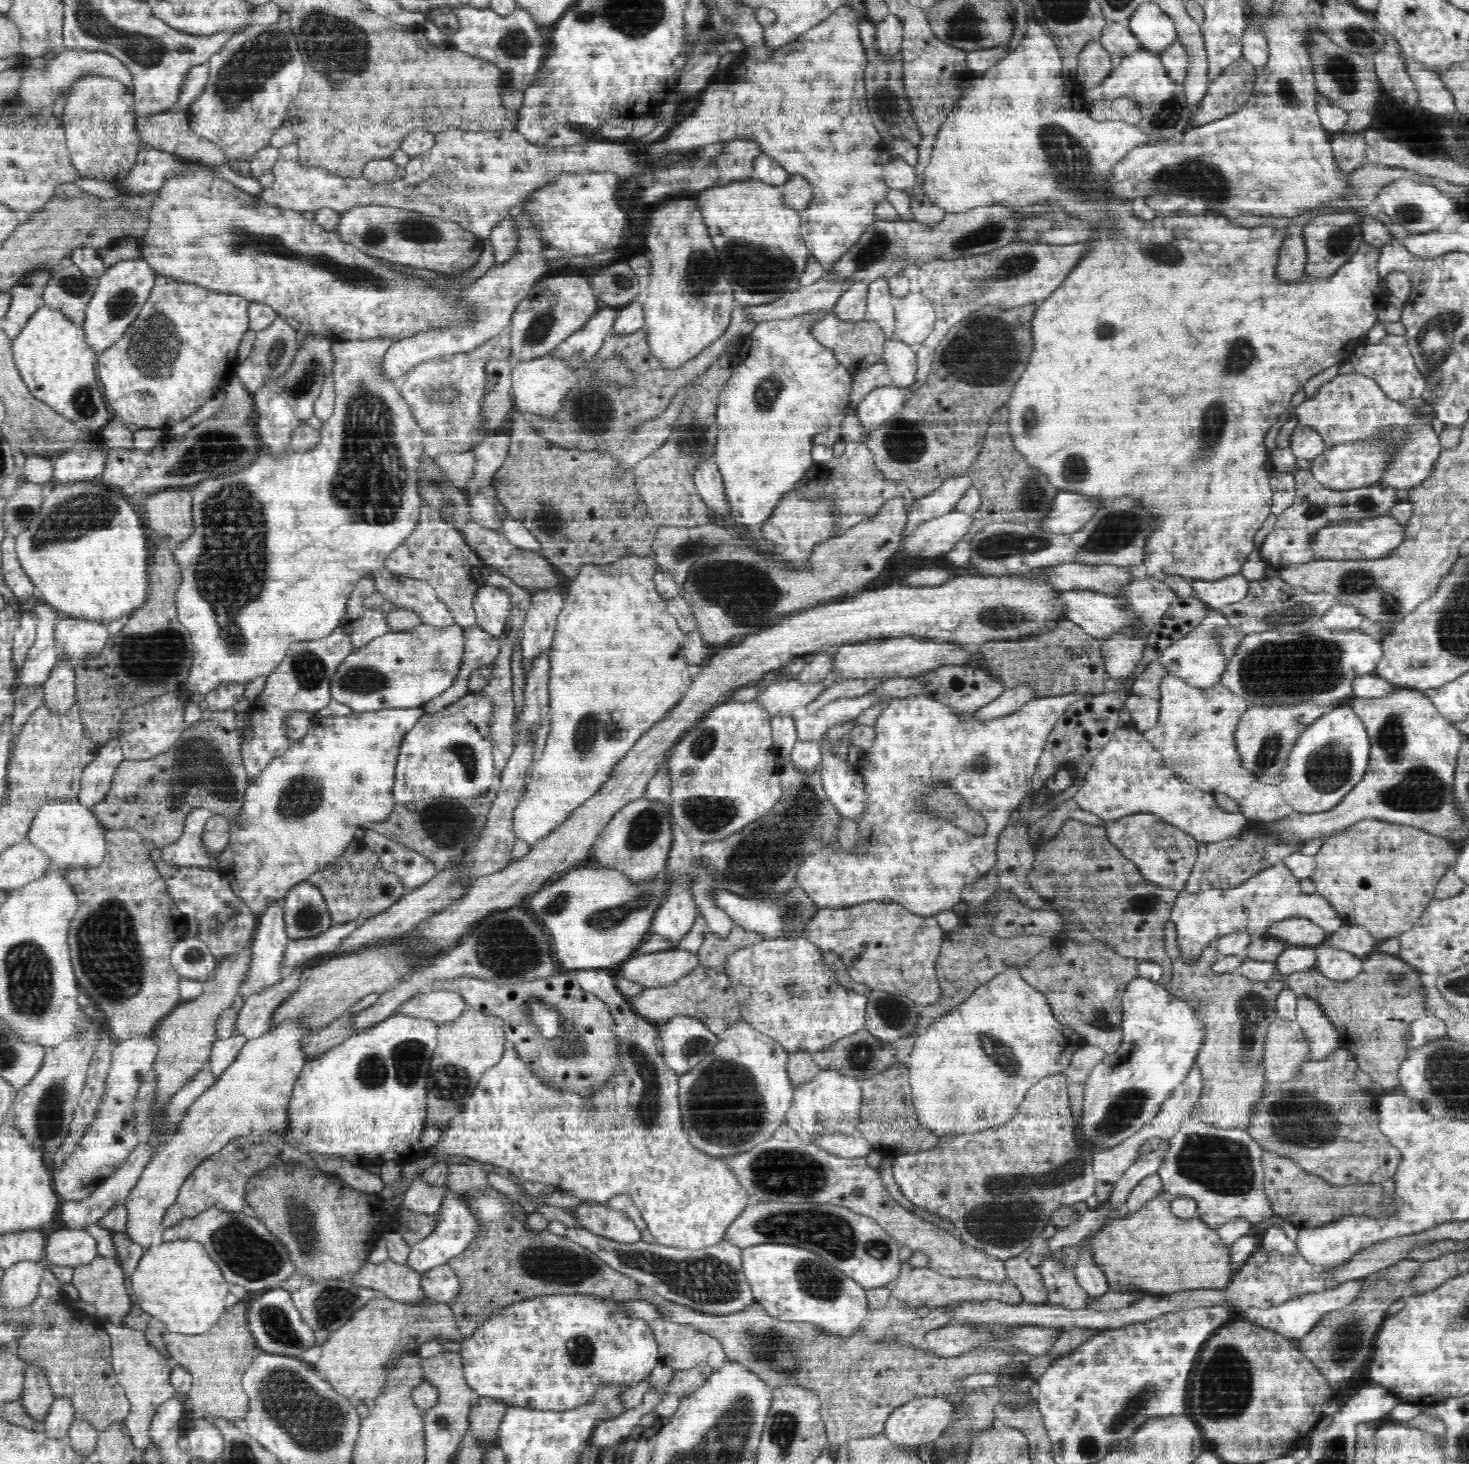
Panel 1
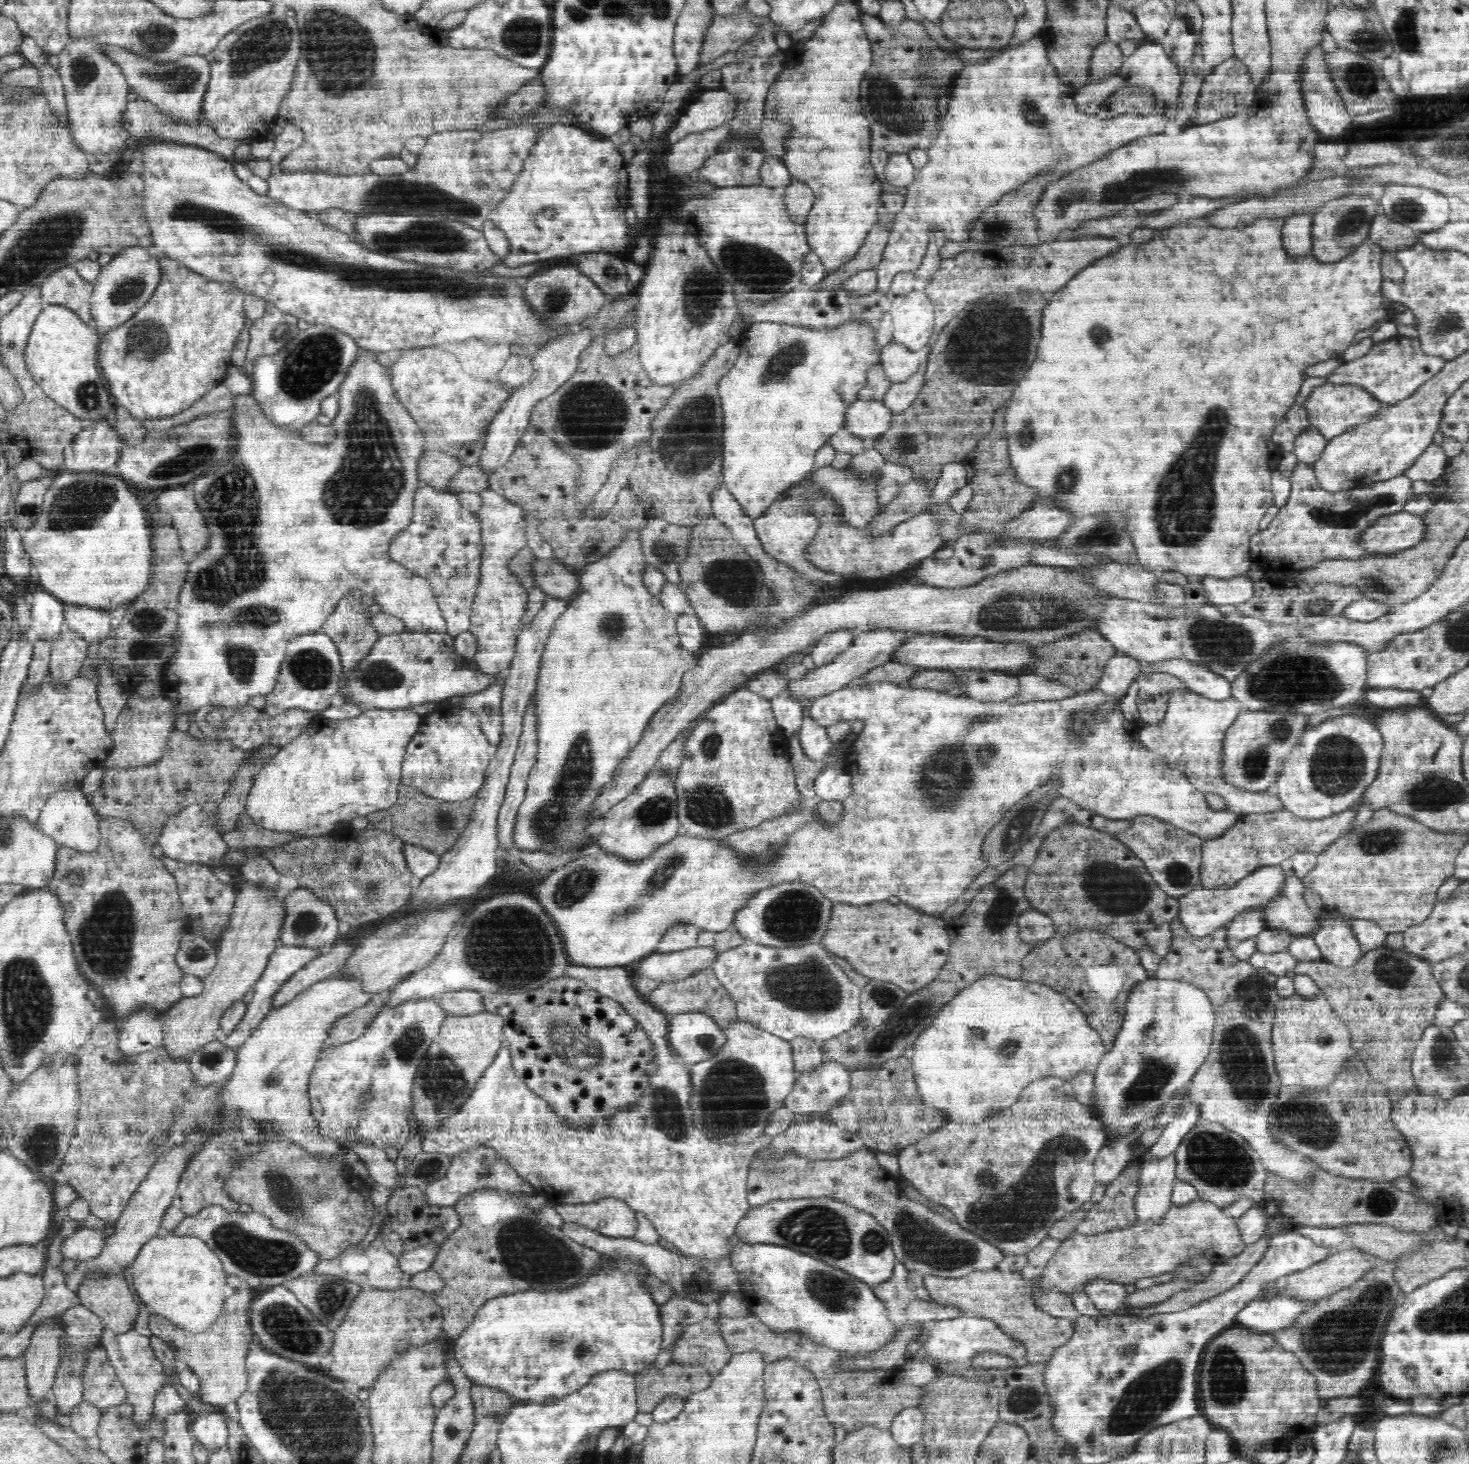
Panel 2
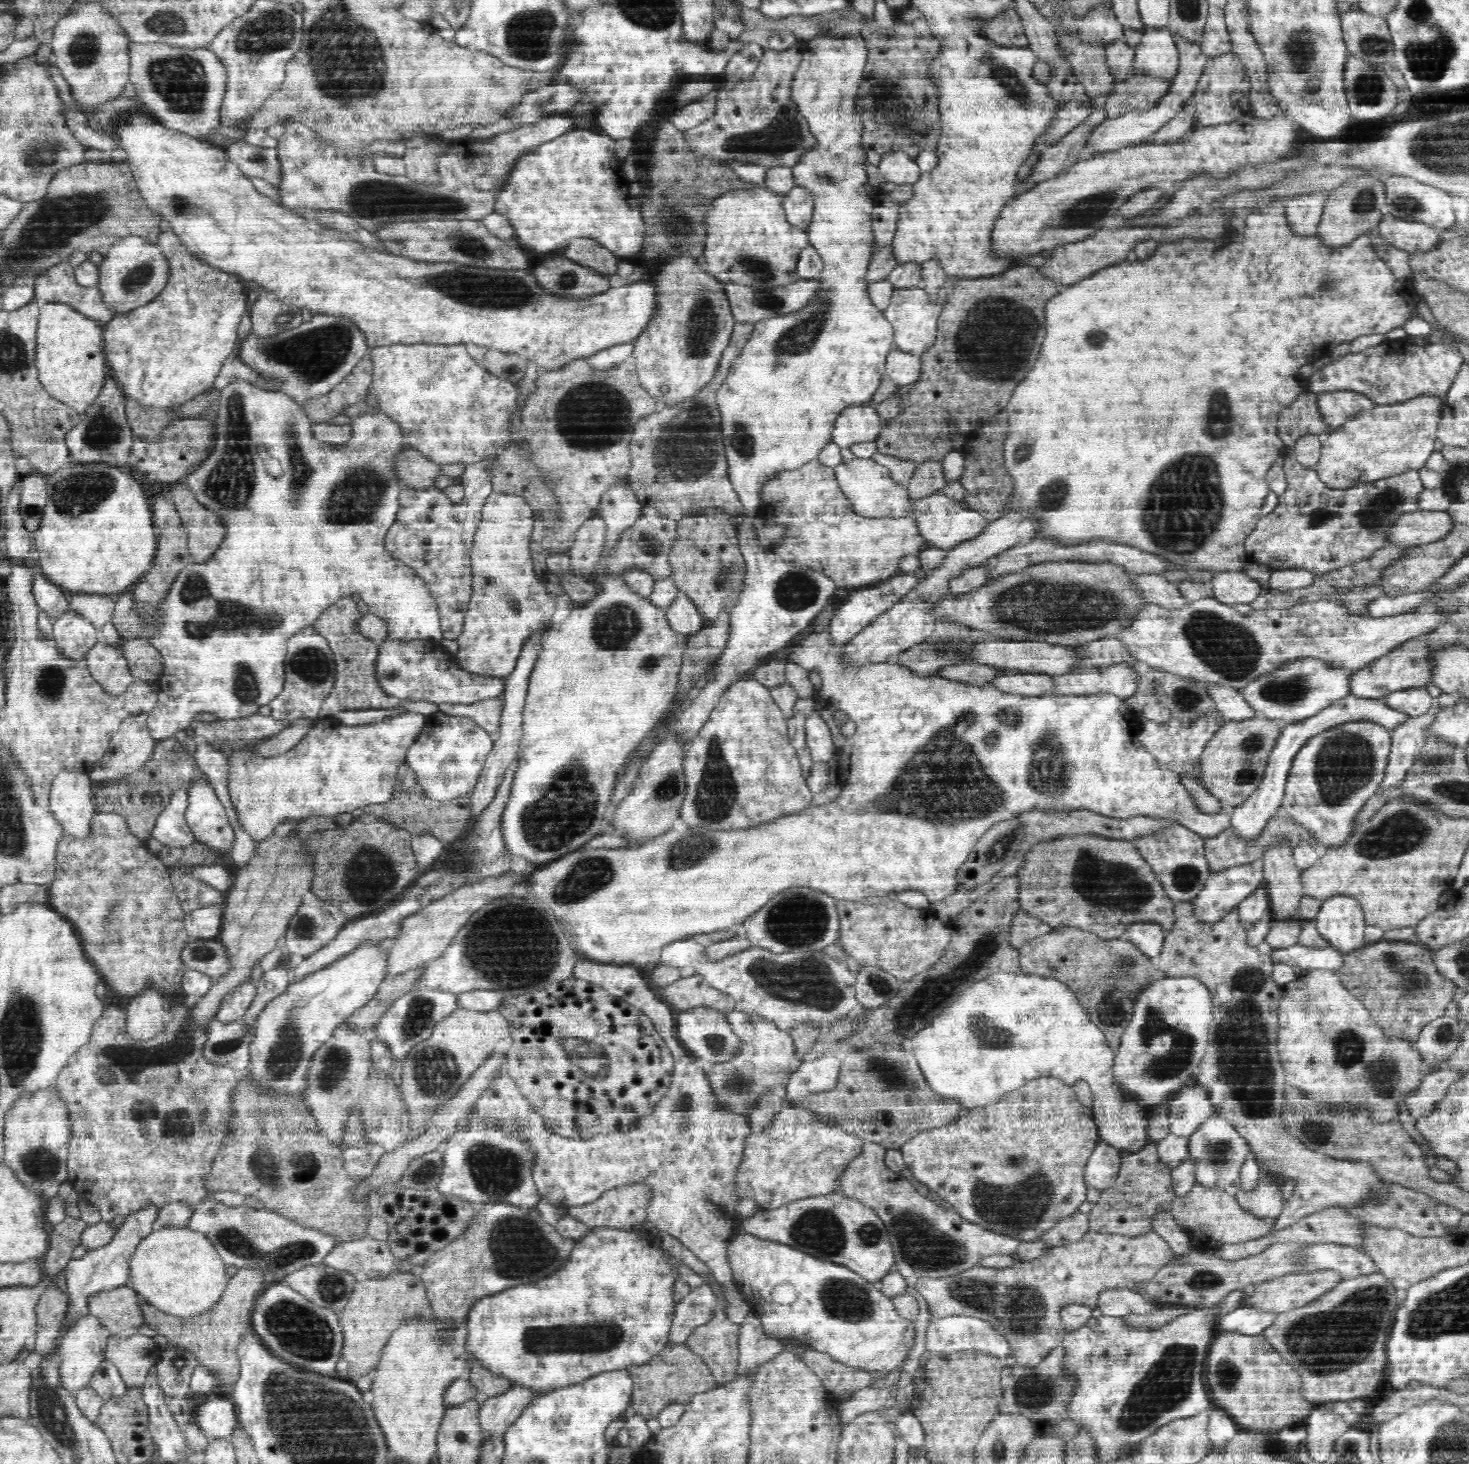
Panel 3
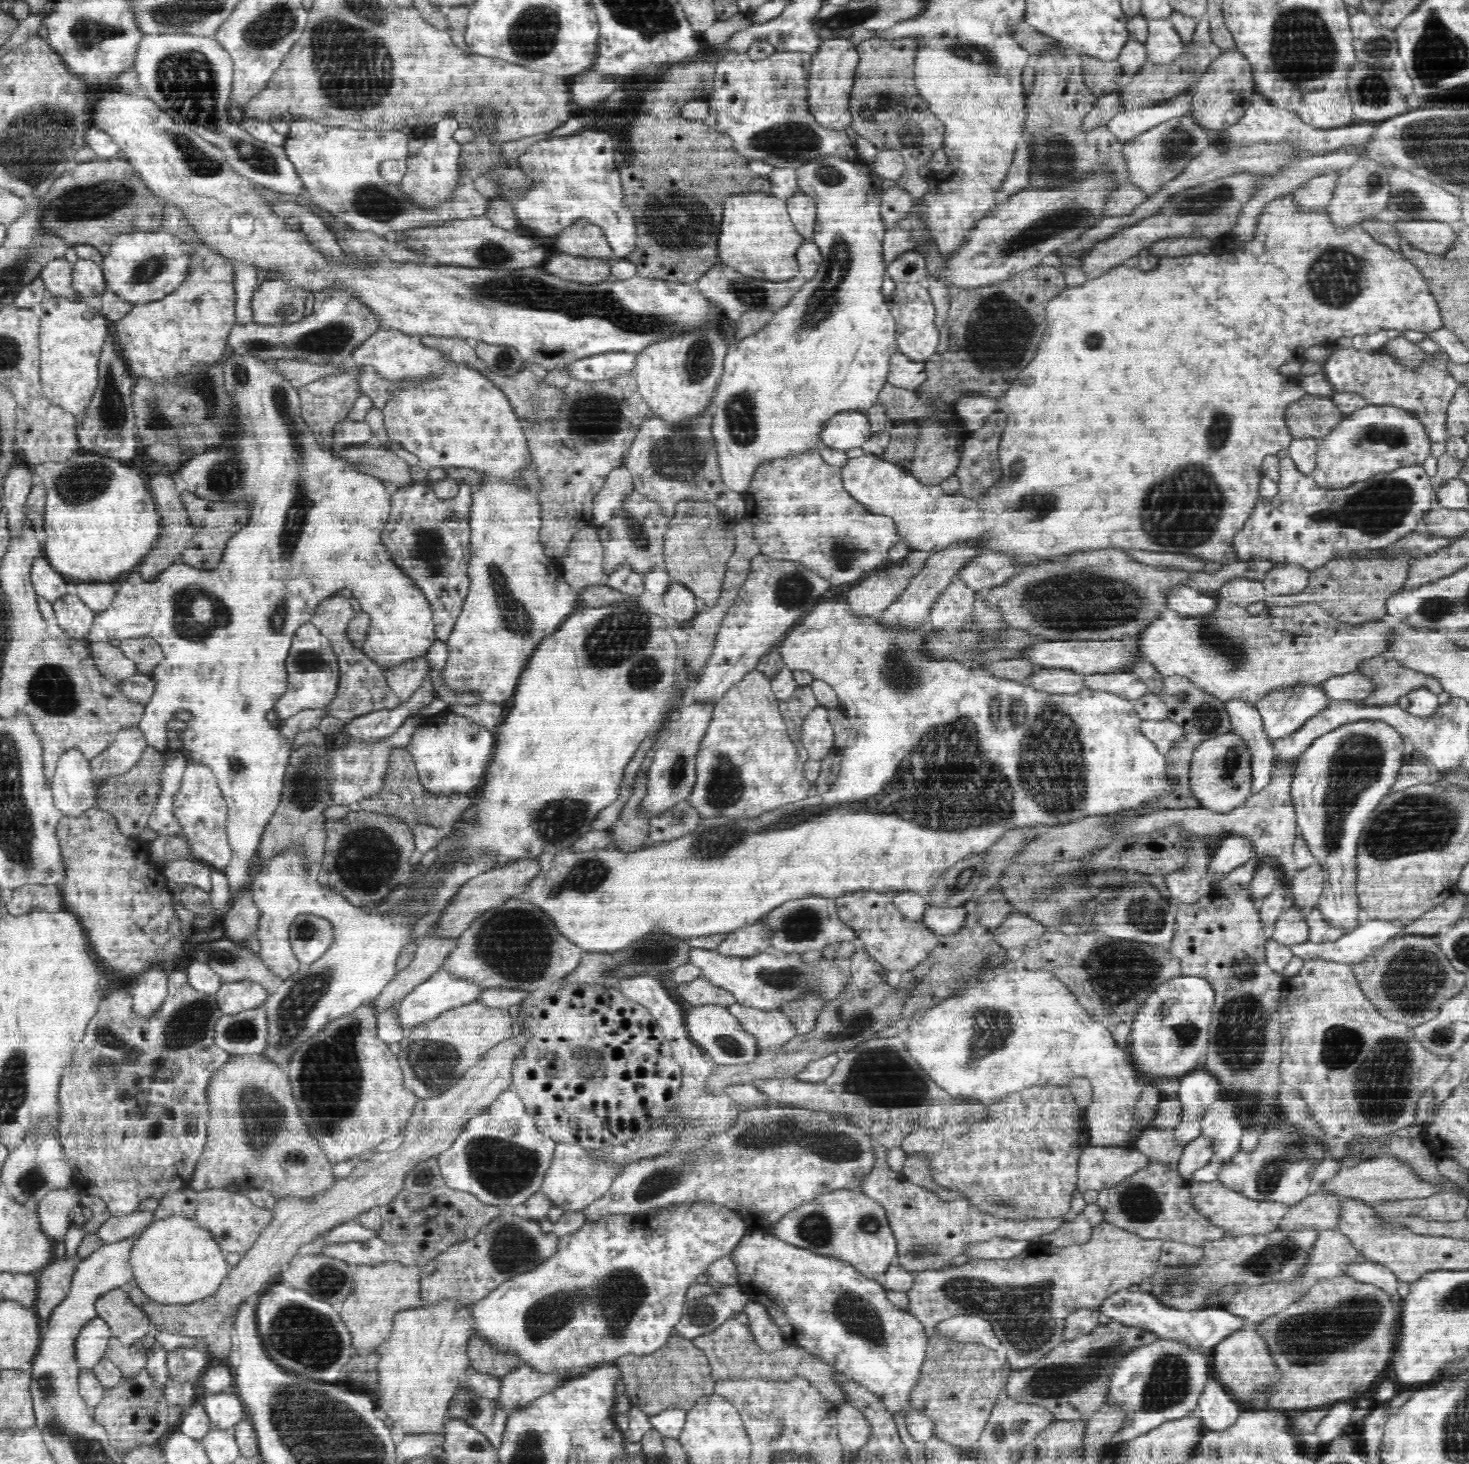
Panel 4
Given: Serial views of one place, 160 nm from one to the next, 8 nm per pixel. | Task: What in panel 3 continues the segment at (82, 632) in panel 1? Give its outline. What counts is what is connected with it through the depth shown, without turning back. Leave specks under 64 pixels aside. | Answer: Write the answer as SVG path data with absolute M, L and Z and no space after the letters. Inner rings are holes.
M71 592L68 595L69 608L84 615L92 621L98 630L103 628L112 617L117 594L102 594L98 592Z

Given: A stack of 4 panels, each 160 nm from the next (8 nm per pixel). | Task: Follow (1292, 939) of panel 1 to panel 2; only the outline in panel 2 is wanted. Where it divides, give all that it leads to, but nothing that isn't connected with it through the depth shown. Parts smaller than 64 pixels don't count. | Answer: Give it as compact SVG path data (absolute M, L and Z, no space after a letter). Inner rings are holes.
M1288 864L1281 867L1284 868L1282 888L1264 906L1266 927L1289 930L1296 935L1313 933L1318 918L1310 913L1303 898L1305 886Z

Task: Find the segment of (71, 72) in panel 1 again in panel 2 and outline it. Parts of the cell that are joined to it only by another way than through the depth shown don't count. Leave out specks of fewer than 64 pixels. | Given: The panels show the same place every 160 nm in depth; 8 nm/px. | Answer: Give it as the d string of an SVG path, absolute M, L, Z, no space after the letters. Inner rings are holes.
M117 44L106 45L103 49L122 67L131 92L152 103L160 114L170 117L178 125L197 127L206 122L203 104L211 77L211 64L206 56L182 54L176 60L158 60L155 56L142 56Z

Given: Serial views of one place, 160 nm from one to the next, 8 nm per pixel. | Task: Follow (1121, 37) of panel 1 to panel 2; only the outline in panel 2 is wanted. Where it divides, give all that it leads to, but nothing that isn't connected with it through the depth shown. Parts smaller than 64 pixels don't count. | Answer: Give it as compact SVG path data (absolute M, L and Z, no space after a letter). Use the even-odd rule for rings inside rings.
M1111 2L1107 8L1107 36L1110 40L1119 43L1130 39L1141 42L1146 34L1137 21L1132 8L1124 8L1119 2Z

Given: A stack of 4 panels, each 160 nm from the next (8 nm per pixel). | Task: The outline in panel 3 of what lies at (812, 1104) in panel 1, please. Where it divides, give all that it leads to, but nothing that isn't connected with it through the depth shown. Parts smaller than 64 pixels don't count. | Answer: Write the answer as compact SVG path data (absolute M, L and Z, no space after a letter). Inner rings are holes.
M836 1052L831 1055L804 1060L793 1067L789 1083L785 1088L788 1106L800 1107L800 1101L808 1092L822 1092L834 1088L838 1070L841 1064L841 1054Z

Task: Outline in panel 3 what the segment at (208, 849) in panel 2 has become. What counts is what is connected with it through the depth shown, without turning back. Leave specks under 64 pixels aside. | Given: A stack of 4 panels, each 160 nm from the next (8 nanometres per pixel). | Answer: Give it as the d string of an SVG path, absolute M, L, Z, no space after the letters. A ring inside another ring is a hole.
M184 787L174 788L170 792L168 804L155 820L151 837L170 846L188 846L194 843L194 835L184 819L187 804L187 790Z

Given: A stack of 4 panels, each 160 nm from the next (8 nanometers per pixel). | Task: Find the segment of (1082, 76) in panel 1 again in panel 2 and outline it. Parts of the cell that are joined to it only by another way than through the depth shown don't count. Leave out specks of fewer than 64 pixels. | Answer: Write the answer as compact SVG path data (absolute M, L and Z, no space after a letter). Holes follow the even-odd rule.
M1107 37L1098 45L1098 48L1095 48L1092 55L1090 68L1092 80L1094 82L1103 79L1111 80L1111 76L1120 70L1125 58L1118 43Z

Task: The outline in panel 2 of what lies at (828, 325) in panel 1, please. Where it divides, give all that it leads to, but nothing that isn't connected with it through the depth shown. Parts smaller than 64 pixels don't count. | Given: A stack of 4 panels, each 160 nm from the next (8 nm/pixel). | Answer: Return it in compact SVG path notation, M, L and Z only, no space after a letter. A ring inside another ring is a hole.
M824 278L819 284L807 284L802 281L790 292L780 294L772 300L740 300L736 301L736 304L739 324L746 328L759 322L779 322L820 328L828 324L838 324L854 316L861 316L869 320L877 330L878 342L883 347L892 342L893 322L889 311L892 306L892 296L891 293L879 290L872 290L865 294L850 292L843 286L839 288L828 285L828 281Z

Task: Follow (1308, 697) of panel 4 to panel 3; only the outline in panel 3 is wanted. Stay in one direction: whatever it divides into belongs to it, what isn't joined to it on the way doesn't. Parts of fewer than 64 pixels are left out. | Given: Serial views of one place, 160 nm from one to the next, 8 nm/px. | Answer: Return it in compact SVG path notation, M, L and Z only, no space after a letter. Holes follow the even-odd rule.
M1298 660L1272 674L1261 676L1258 682L1244 689L1242 694L1260 716L1286 726L1306 720L1335 700L1349 695L1349 675L1342 669L1330 669L1318 660Z

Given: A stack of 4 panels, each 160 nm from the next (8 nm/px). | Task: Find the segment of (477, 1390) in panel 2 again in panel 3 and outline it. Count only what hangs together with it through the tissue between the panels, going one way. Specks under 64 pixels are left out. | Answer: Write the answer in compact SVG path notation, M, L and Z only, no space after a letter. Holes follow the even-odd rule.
M475 1357L470 1358L468 1380L479 1390L477 1401L480 1406L488 1397L496 1396L500 1392L506 1392L513 1384L510 1378L492 1372Z

